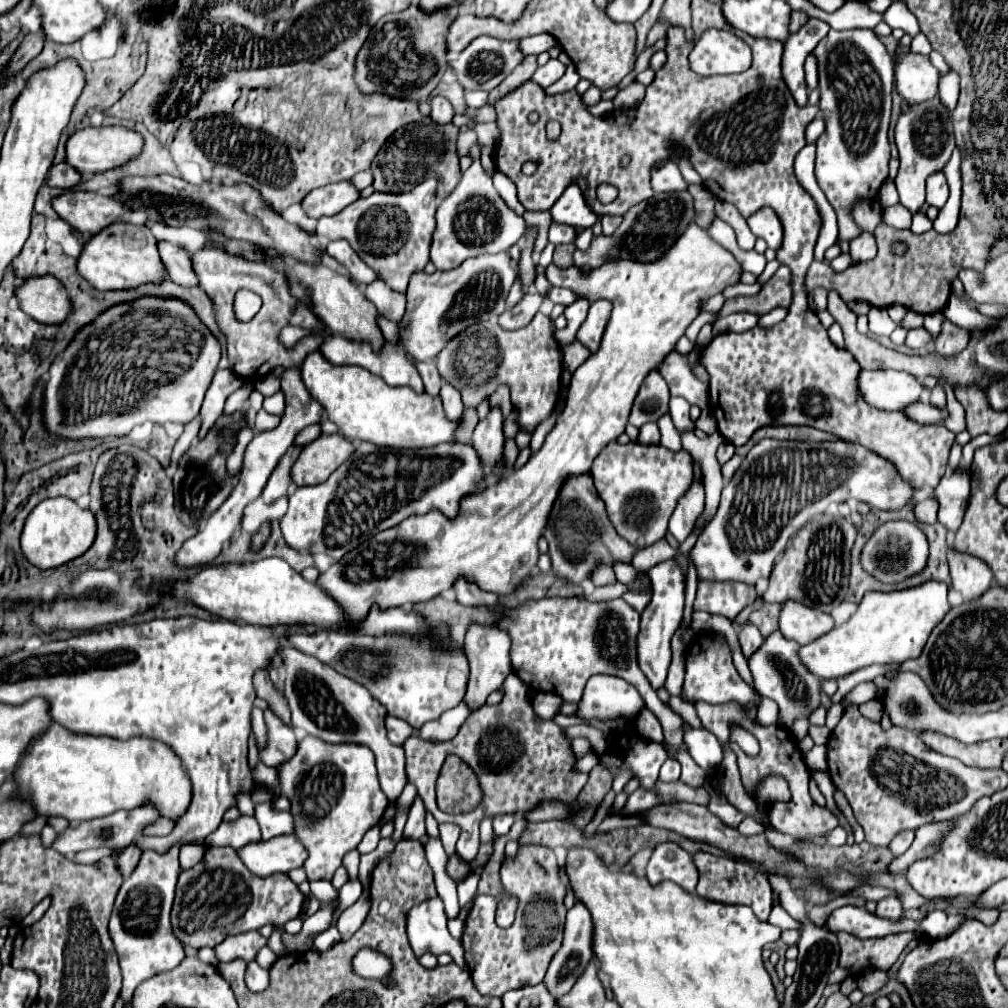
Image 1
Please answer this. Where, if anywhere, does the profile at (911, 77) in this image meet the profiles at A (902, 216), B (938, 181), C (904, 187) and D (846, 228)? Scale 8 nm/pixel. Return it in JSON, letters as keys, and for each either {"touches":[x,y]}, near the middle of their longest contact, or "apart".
{"A":"apart","B":"apart","C":{"touches":[921,101]},"D":{"touches":[893,74]}}

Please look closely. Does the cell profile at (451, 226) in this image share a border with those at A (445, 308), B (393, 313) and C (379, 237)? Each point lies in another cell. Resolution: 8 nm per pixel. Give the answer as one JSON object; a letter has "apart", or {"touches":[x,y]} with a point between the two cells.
{"A":{"touches":[471,257]},"B":"apart","C":{"touches":[434,230]}}

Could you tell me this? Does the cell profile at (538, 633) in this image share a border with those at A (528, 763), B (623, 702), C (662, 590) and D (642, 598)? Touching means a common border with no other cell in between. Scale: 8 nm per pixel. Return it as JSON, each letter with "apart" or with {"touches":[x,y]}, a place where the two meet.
{"A":{"touches":[521,680]},"B":{"touches":[618,677]},"C":{"touches":[637,657]},"D":{"touches":[630,604]}}

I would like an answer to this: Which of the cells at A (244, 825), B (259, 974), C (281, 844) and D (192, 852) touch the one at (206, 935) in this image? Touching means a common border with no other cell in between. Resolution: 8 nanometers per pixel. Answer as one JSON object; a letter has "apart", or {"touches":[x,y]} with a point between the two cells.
{"A":{"touches":[222,846]},"B":"apart","C":{"touches":[252,872]},"D":{"touches":[196,863]}}

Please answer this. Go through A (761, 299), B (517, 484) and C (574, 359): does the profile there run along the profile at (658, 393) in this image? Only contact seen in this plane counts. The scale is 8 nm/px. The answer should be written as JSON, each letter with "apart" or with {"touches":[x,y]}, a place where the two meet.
{"A":"apart","B":{"touches":[637,392]},"C":"apart"}

